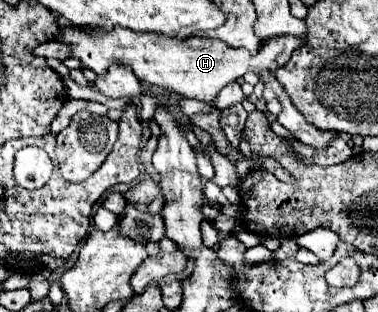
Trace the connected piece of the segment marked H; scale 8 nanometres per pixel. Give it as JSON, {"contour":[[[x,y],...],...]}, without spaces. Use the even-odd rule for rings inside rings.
{"contour":[[[63,27],[59,29],[59,33],[53,37],[55,41],[61,41],[61,43],[67,43],[71,47],[71,53],[69,57],[75,57],[81,61],[83,69],[91,69],[95,71],[97,75],[103,75],[109,65],[117,63],[117,65],[127,65],[131,67],[131,71],[135,73],[135,77],[139,81],[145,81],[145,83],[151,83],[151,85],[159,85],[159,87],[165,87],[173,93],[179,93],[187,99],[199,99],[199,101],[205,101],[205,103],[213,103],[215,95],[229,83],[233,83],[235,79],[243,77],[247,71],[265,71],[269,69],[271,73],[277,69],[277,67],[283,67],[291,53],[301,45],[301,39],[295,39],[291,35],[285,35],[285,37],[273,37],[269,41],[265,41],[265,45],[259,49],[257,55],[251,55],[249,51],[245,49],[233,49],[229,47],[227,43],[221,43],[219,39],[209,39],[209,37],[189,37],[189,39],[173,39],[173,37],[167,37],[167,35],[161,35],[161,33],[137,33],[137,31],[129,31],[127,27],[113,27],[109,31],[97,27],[97,29],[89,29],[89,27]]]}

